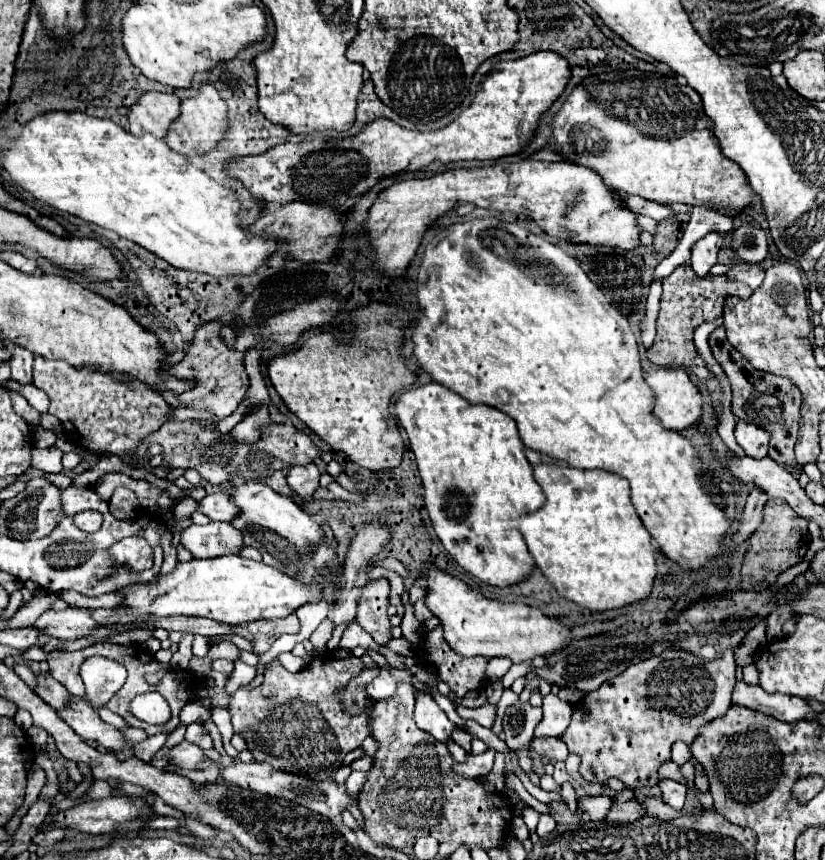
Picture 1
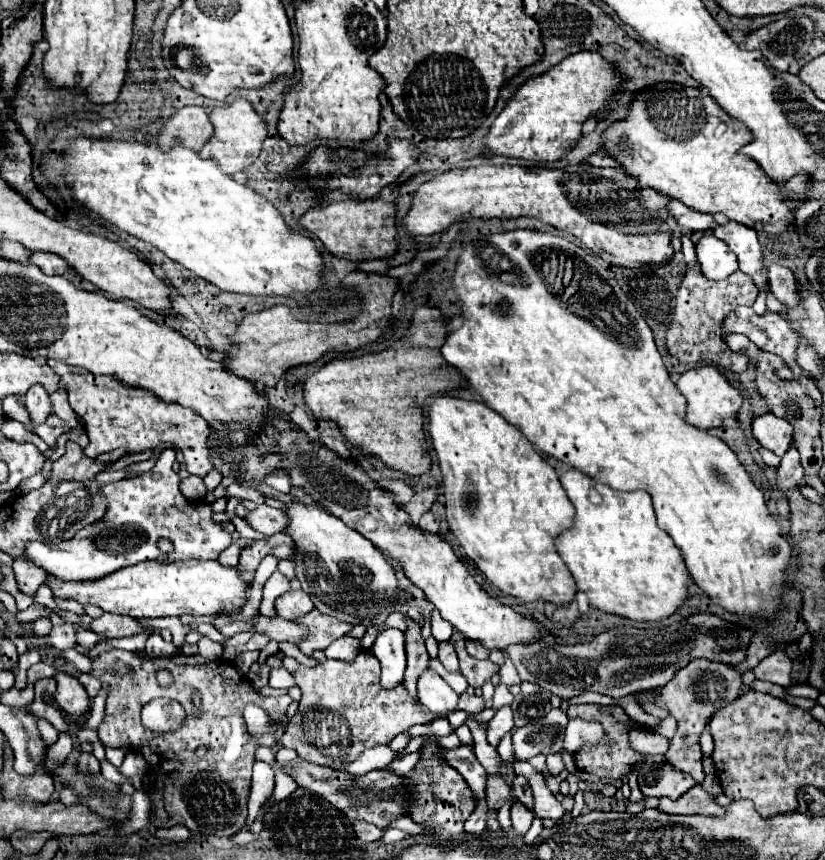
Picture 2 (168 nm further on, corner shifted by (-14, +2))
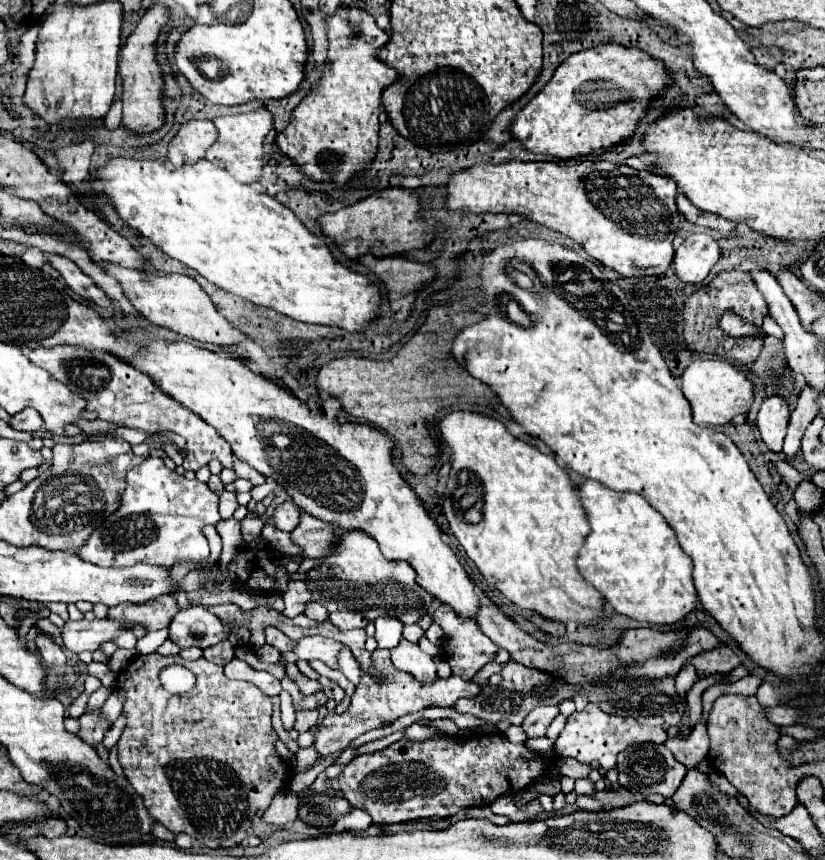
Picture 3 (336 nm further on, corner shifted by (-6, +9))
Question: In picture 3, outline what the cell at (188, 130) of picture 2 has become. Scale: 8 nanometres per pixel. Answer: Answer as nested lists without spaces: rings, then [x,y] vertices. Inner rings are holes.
[[[191,118],[181,124],[179,132],[167,146],[167,158],[173,166],[195,164],[199,158],[205,156],[207,146],[215,142],[217,130],[211,120]]]

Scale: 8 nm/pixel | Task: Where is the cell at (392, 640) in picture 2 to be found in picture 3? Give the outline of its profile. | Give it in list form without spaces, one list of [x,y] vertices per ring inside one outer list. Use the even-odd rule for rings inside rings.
[[[381,616],[375,620],[375,640],[377,648],[393,650],[401,640],[401,628],[403,624],[391,616]]]

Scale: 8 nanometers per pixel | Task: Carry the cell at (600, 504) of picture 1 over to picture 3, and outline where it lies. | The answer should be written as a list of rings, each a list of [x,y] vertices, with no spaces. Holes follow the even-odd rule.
[[[585,480],[577,484],[575,490],[591,526],[591,532],[587,534],[577,556],[577,570],[591,586],[597,588],[603,600],[611,604],[615,612],[649,624],[675,624],[695,610],[697,592],[691,580],[691,558],[681,550],[675,532],[663,516],[657,514],[637,492],[615,492],[595,480]]]

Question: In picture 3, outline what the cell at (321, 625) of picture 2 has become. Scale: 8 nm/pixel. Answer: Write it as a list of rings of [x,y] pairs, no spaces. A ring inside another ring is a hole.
[[[343,610],[343,612],[331,612],[329,622],[339,630],[351,630],[351,628],[365,628],[369,620],[365,620],[359,612]]]

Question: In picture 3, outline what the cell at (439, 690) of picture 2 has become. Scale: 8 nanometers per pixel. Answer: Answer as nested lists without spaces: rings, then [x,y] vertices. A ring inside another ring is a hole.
[[[401,638],[399,646],[391,652],[391,662],[395,664],[397,670],[409,672],[423,686],[431,686],[433,682],[439,680],[433,658],[427,656],[425,652],[421,652],[417,644],[413,644],[405,638]]]

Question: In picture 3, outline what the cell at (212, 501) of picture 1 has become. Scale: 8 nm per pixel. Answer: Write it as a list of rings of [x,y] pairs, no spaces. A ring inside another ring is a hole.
[[[287,500],[283,504],[279,504],[275,508],[275,512],[271,514],[271,520],[275,522],[275,526],[283,532],[291,532],[297,524],[299,524],[299,510],[295,506],[293,500]]]

